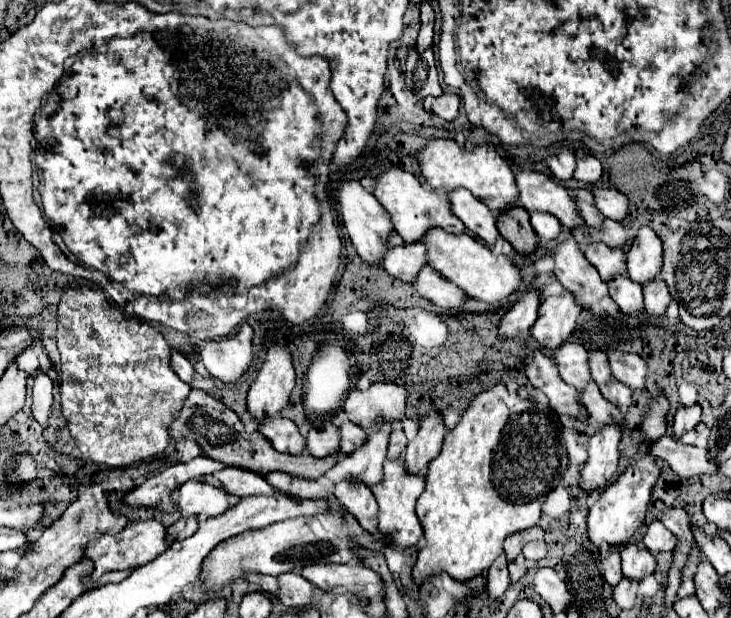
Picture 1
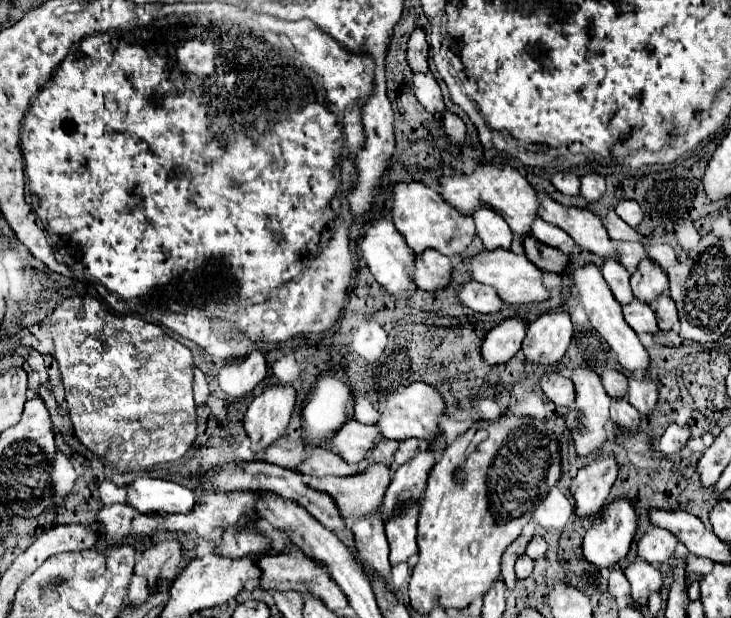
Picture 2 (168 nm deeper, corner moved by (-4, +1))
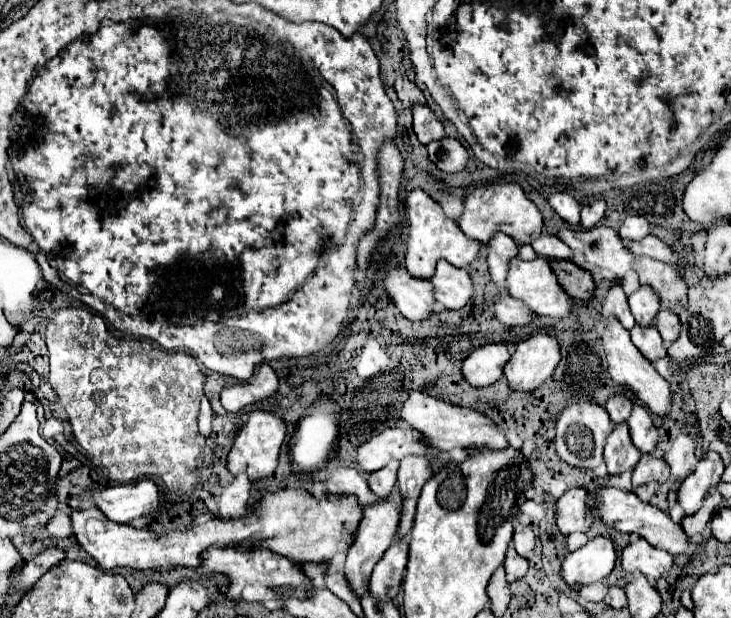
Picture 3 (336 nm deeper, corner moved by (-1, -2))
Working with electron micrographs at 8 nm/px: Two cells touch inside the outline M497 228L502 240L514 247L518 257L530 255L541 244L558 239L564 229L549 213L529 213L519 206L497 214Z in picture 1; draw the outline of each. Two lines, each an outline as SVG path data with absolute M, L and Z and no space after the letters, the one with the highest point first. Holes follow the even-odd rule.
M519 206L497 214L497 228L502 240L508 241L518 257L527 256L541 245L541 239L529 220L529 212Z
M529 213L529 220L534 232L541 239L541 244L547 244L553 239L558 239L561 231L564 229L560 221L552 215L549 215L549 213Z

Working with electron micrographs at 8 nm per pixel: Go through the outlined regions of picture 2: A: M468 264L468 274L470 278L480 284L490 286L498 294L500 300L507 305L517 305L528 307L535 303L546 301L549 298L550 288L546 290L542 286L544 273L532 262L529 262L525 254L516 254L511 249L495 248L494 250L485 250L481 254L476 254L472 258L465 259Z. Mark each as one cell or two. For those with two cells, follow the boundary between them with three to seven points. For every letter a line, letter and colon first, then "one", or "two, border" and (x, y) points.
A: one

